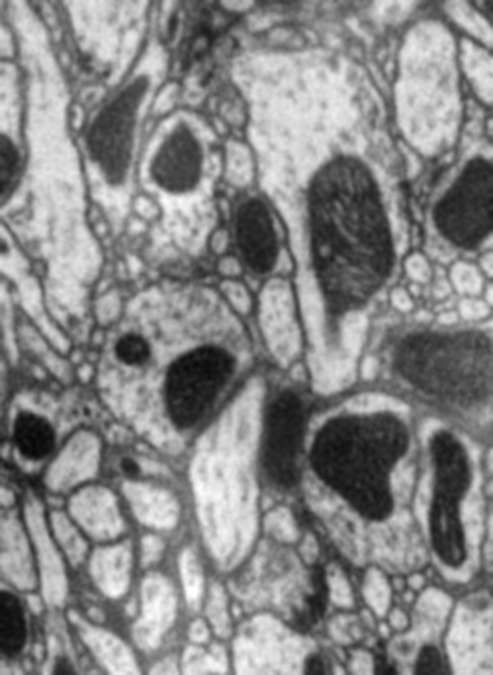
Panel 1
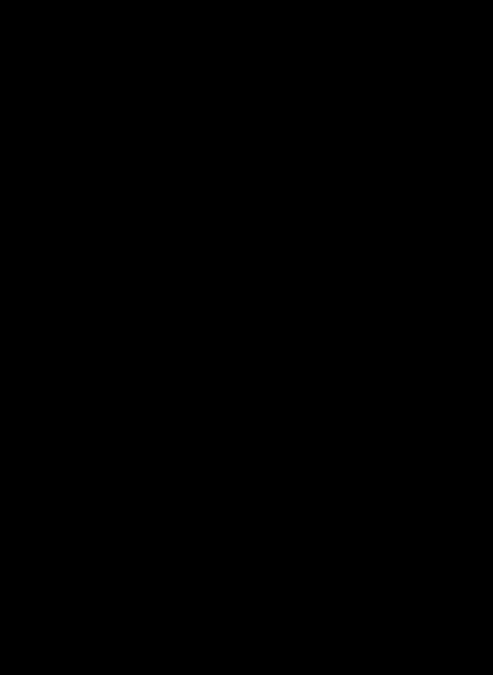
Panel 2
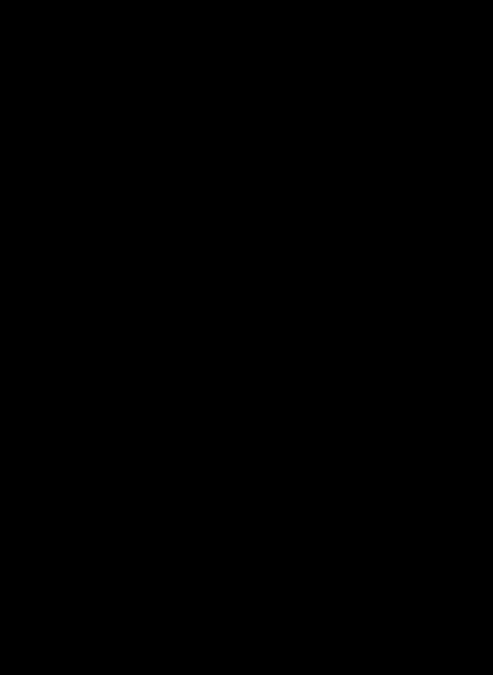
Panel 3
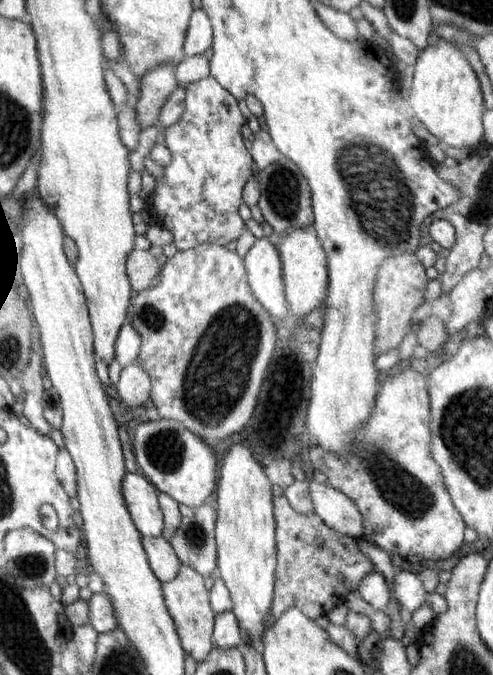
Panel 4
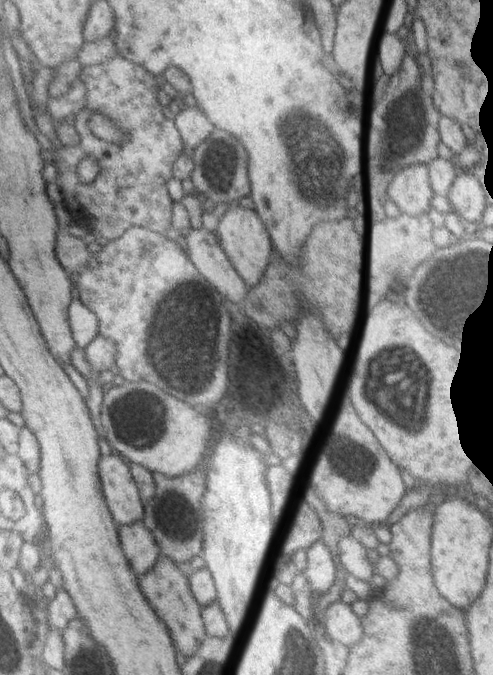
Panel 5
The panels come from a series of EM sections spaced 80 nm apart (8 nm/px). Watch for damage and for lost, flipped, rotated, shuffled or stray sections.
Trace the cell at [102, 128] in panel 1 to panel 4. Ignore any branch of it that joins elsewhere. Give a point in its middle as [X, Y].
[160, 85]

